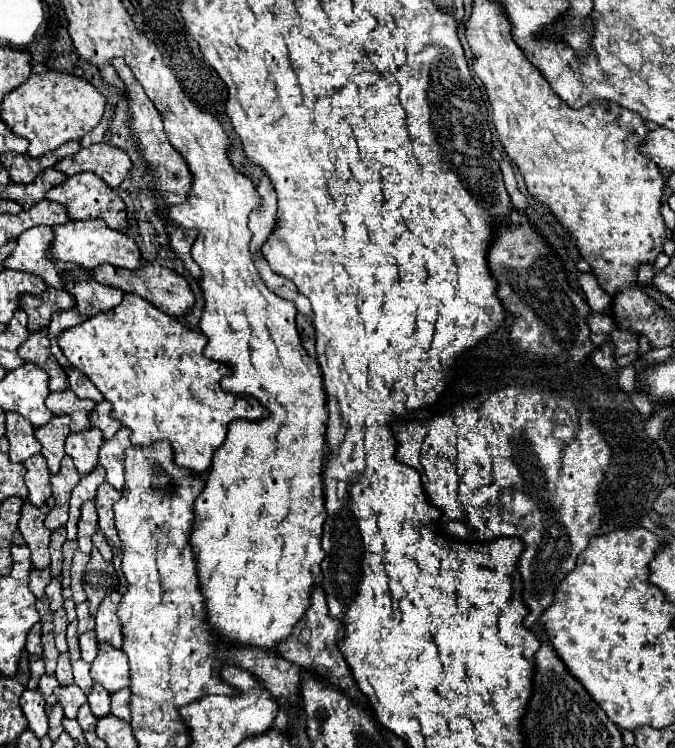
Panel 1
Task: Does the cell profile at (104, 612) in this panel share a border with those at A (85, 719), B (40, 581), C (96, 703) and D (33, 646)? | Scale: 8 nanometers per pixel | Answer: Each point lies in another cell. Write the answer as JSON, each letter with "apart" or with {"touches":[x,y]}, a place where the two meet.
{"A":"apart","B":"apart","C":"apart","D":"apart"}

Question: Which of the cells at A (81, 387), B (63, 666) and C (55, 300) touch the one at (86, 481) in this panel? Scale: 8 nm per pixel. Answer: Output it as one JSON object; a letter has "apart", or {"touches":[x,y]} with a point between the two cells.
{"A":"apart","B":"apart","C":"apart"}

